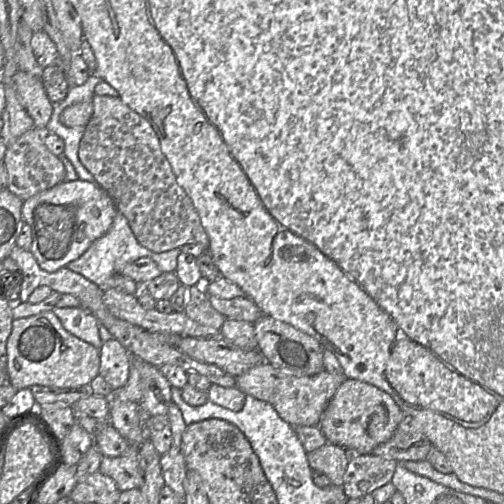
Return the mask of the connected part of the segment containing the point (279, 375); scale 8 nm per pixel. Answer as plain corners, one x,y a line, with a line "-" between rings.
263,360
258,365
250,368
248,371
238,376
236,378
236,387
238,387
246,395
251,395
256,399
270,403
277,411
279,416
293,427
317,426
320,423
320,420
329,401
332,399
337,389
345,379
348,378
346,378
346,376
344,375
343,369
341,375
335,375
326,370
323,370
318,374
312,376
296,376
294,374
281,370

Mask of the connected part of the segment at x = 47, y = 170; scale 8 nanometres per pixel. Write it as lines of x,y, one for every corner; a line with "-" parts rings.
32,128
8,145
2,163
7,170
6,188
23,201
65,181
66,170
60,158
54,155
44,143
46,130

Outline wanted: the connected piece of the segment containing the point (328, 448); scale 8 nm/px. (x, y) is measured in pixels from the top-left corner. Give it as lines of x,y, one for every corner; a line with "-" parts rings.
327,441
325,445
307,455
308,463
313,471
325,474
332,485
343,487
350,452

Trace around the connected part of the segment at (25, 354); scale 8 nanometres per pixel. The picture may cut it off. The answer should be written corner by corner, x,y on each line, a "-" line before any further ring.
45,311
26,318
14,319
6,350
8,375
12,385
17,390
29,388
33,385
60,388
89,387
91,381
99,375
99,349
68,332
53,311

